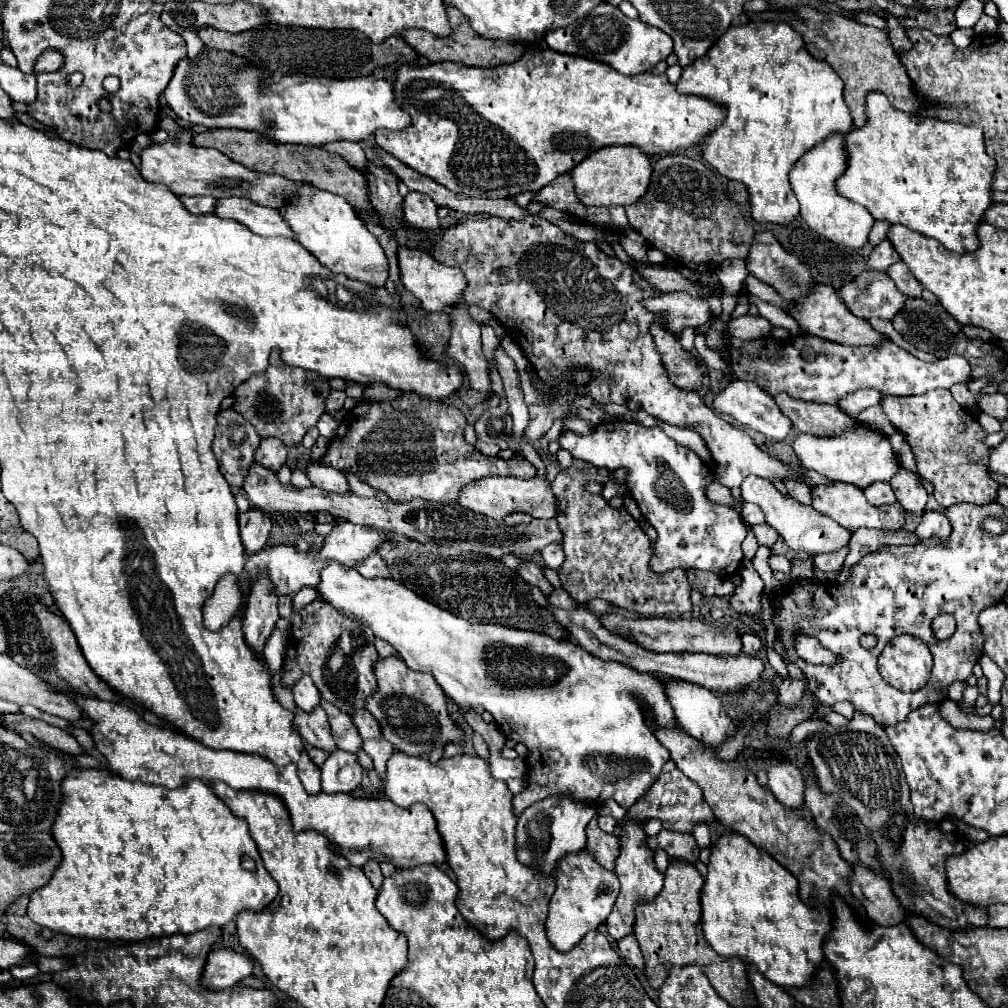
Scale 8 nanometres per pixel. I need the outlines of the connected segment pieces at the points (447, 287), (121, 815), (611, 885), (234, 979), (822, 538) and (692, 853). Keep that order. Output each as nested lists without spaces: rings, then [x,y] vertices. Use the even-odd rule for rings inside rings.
[[[398,245],[398,267],[404,289],[408,289],[426,311],[444,311],[460,303],[460,291],[464,291],[464,273],[458,267],[442,265],[428,251],[408,245]]]
[[[72,769],[64,781],[62,781],[62,805],[60,811],[56,813],[56,819],[52,823],[50,829],[54,841],[58,843],[60,851],[62,851],[62,863],[60,867],[52,873],[52,879],[40,887],[38,891],[34,891],[30,895],[30,903],[28,903],[28,917],[42,925],[48,927],[52,931],[60,931],[66,935],[74,935],[74,937],[86,937],[86,939],[114,939],[114,941],[142,941],[146,937],[164,937],[164,935],[174,935],[174,933],[194,933],[206,927],[224,927],[228,921],[232,921],[238,911],[242,911],[244,907],[260,911],[264,905],[268,905],[276,895],[278,895],[278,885],[274,883],[274,879],[270,877],[270,873],[266,871],[262,857],[256,849],[254,839],[248,833],[248,825],[244,819],[238,819],[226,805],[224,801],[216,799],[216,795],[212,793],[212,787],[200,779],[192,779],[188,783],[184,783],[184,787],[172,789],[168,791],[166,787],[152,787],[152,785],[144,785],[144,783],[134,783],[134,781],[126,781],[120,775],[112,773],[112,771],[102,771],[102,769]],[[242,855],[250,855],[256,861],[256,869],[248,871],[240,865]]]
[[[584,849],[580,855],[566,855],[560,861],[560,871],[556,871],[556,891],[550,901],[546,933],[550,943],[564,953],[570,951],[588,931],[598,929],[606,921],[620,891],[616,875],[612,871],[604,871],[596,865],[592,855],[586,853],[588,851]]]
[[[214,949],[208,955],[206,969],[202,973],[202,983],[212,989],[234,987],[248,975],[252,975],[254,961],[250,955],[236,953],[232,949]]]
[[[750,475],[748,479],[744,479],[740,489],[742,489],[744,501],[756,503],[764,511],[766,523],[782,535],[784,543],[790,549],[804,551],[804,553],[810,553],[814,557],[814,555],[820,555],[820,553],[830,553],[830,551],[838,551],[842,547],[848,547],[850,531],[844,531],[844,527],[840,527],[830,517],[818,513],[814,507],[802,505],[796,499],[792,499],[788,495],[782,495],[772,483],[764,483],[764,479],[756,479],[754,475]]]
[[[662,829],[656,837],[650,837],[648,845],[654,851],[664,849],[670,857],[678,857],[692,863],[698,859],[698,853],[700,853],[700,847],[696,845],[692,833],[678,833],[668,829]]]

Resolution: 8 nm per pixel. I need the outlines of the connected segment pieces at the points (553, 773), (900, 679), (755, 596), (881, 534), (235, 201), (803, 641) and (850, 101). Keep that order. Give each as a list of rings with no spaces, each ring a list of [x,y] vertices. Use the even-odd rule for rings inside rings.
[[[328,561],[328,565],[320,571],[320,583],[318,583],[318,593],[320,597],[332,605],[336,611],[340,611],[342,615],[348,615],[350,619],[358,619],[360,623],[368,625],[376,637],[388,641],[396,653],[400,655],[400,659],[404,663],[408,663],[410,669],[414,671],[424,671],[424,673],[432,673],[436,683],[440,685],[440,689],[446,693],[448,699],[452,699],[456,705],[460,707],[484,707],[488,713],[492,713],[496,725],[500,727],[500,731],[516,741],[516,743],[524,743],[528,747],[528,779],[526,779],[526,789],[518,795],[514,795],[512,799],[512,811],[514,815],[520,815],[526,807],[530,807],[532,803],[540,801],[540,799],[546,799],[550,795],[568,795],[570,799],[576,799],[576,801],[588,801],[588,803],[594,803],[594,805],[600,805],[604,803],[606,799],[614,799],[620,807],[628,809],[632,807],[632,803],[636,803],[636,799],[640,799],[650,787],[652,783],[656,783],[662,767],[666,761],[670,761],[670,751],[654,737],[654,733],[648,729],[646,721],[644,721],[644,711],[640,709],[640,703],[642,701],[646,707],[652,709],[654,713],[654,719],[658,725],[676,725],[676,719],[672,717],[672,707],[664,695],[664,679],[660,679],[658,675],[654,673],[638,673],[638,671],[632,671],[630,667],[620,667],[620,663],[612,663],[612,661],[604,661],[592,653],[588,653],[586,649],[582,649],[578,643],[574,641],[556,641],[544,633],[532,633],[532,631],[520,631],[520,629],[512,629],[512,627],[500,627],[500,625],[482,625],[482,623],[468,623],[432,603],[428,603],[426,599],[420,599],[420,595],[416,595],[414,591],[410,591],[408,587],[404,587],[400,581],[394,581],[394,579],[366,579],[362,577],[356,569],[344,569],[342,563],[338,561]]]
[[[898,635],[882,649],[878,669],[892,687],[918,691],[930,679],[932,655],[922,639],[914,635]]]
[[[744,541],[742,547],[744,547],[744,563],[740,567],[742,583],[738,585],[730,603],[738,613],[746,613],[746,615],[760,621],[762,581],[760,581],[760,575],[756,573],[756,569],[752,567],[752,545],[748,545],[748,541]]]
[[[862,529],[852,533],[852,551],[846,555],[844,565],[856,565],[864,555],[878,551],[880,545],[918,545],[920,537],[906,529],[900,531],[872,531]]]
[[[226,197],[216,199],[216,211],[220,219],[234,219],[242,225],[246,225],[250,231],[256,231],[258,235],[282,235],[292,237],[292,231],[286,227],[284,219],[276,209],[262,207],[252,203],[250,199],[242,197]]]
[[[798,635],[796,651],[808,663],[832,663],[832,659],[836,659],[836,655],[824,651],[824,647],[820,647],[820,643],[808,635]]]
[[[800,7],[792,13],[776,15],[772,11],[766,11],[762,15],[754,15],[754,19],[784,19],[788,21],[796,31],[802,33],[808,51],[820,59],[828,61],[832,69],[842,77],[844,81],[844,101],[850,107],[852,119],[856,127],[866,125],[866,95],[870,91],[880,91],[892,99],[894,107],[908,113],[918,113],[926,107],[924,99],[914,91],[914,85],[898,57],[898,51],[892,47],[888,33],[870,25],[862,25],[854,21],[850,15],[844,13],[822,13],[810,7]]]

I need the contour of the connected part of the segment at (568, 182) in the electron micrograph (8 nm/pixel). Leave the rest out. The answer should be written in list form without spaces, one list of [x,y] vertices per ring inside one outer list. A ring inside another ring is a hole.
[[[564,173],[556,179],[556,183],[550,183],[548,187],[540,189],[538,193],[534,193],[534,199],[546,207],[554,207],[558,211],[568,213],[570,205],[578,203],[578,197],[574,193],[574,181],[570,177],[570,173]]]

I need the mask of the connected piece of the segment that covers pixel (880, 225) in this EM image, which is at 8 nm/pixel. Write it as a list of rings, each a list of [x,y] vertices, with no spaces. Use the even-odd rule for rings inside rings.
[[[876,221],[874,227],[872,227],[872,231],[870,231],[870,239],[868,241],[872,245],[878,245],[886,237],[886,233],[888,233],[890,227],[892,227],[892,223],[888,223],[888,221]]]

